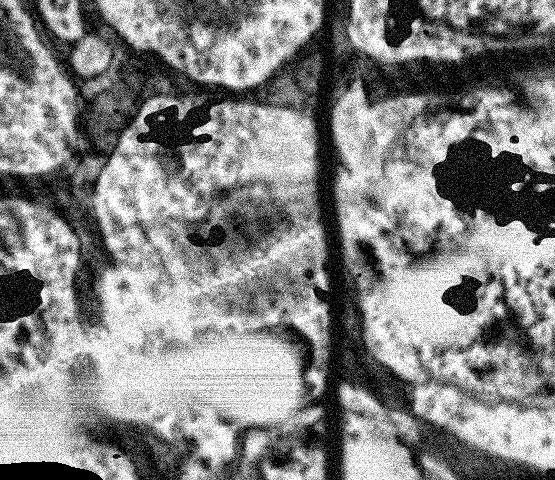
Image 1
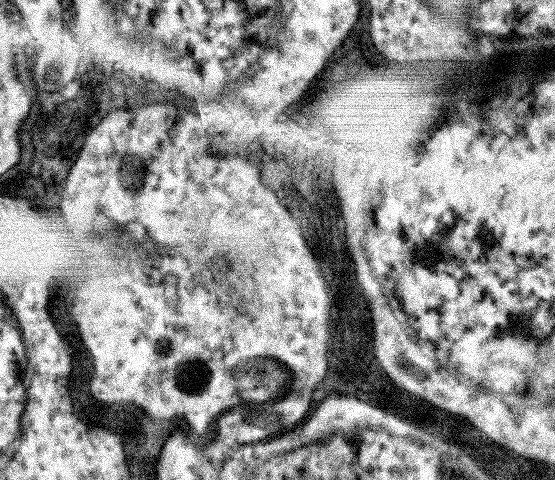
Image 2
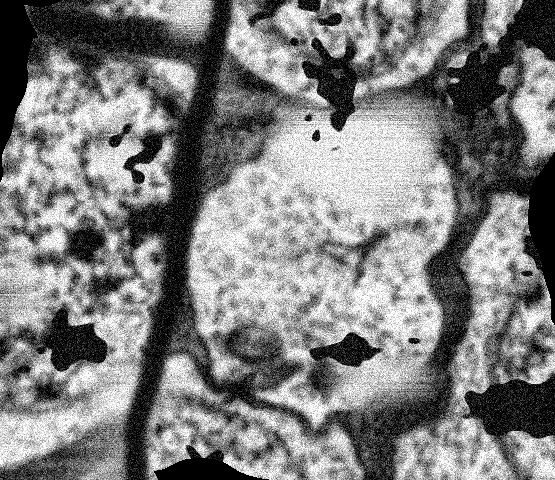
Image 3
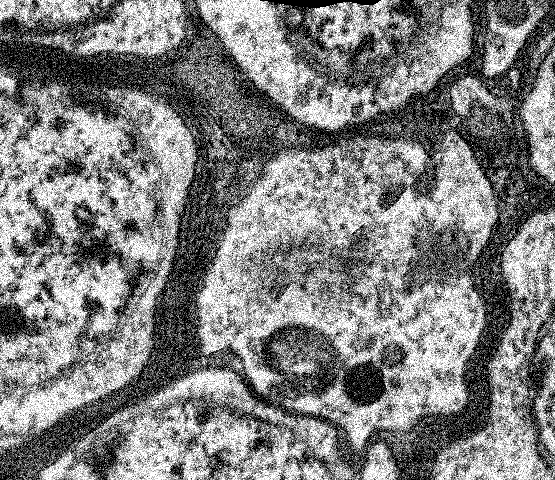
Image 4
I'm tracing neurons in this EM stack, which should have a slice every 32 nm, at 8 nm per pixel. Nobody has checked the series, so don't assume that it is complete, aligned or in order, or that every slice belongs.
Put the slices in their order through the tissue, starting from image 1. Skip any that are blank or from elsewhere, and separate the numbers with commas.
1, 4, 2, 3

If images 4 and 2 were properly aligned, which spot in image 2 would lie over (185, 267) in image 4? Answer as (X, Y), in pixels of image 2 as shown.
(345, 272)

